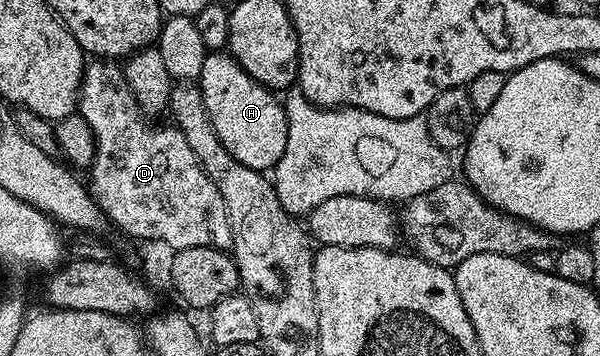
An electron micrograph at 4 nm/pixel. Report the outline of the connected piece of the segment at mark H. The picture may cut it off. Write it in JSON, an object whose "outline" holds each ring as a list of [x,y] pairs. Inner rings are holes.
{"outline":[[[225,51],[206,52],[199,88],[211,127],[215,127],[215,135],[219,135],[219,143],[223,143],[223,147],[227,147],[227,151],[247,167],[262,171],[276,167],[287,147],[284,104],[278,98],[276,101],[273,98],[276,96],[265,86],[251,79],[251,75],[247,75],[237,60]]]}

